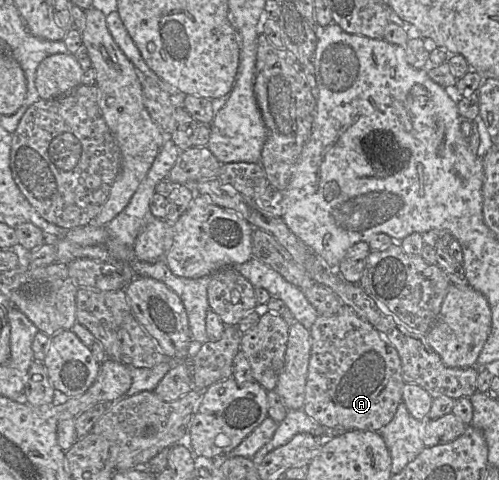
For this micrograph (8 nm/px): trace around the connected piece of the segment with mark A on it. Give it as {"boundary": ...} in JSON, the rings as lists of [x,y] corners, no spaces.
{"boundary":[[[347,305],[333,315],[318,315],[310,336],[305,413],[327,430],[378,432],[386,426],[402,402],[405,384],[394,346]]]}

